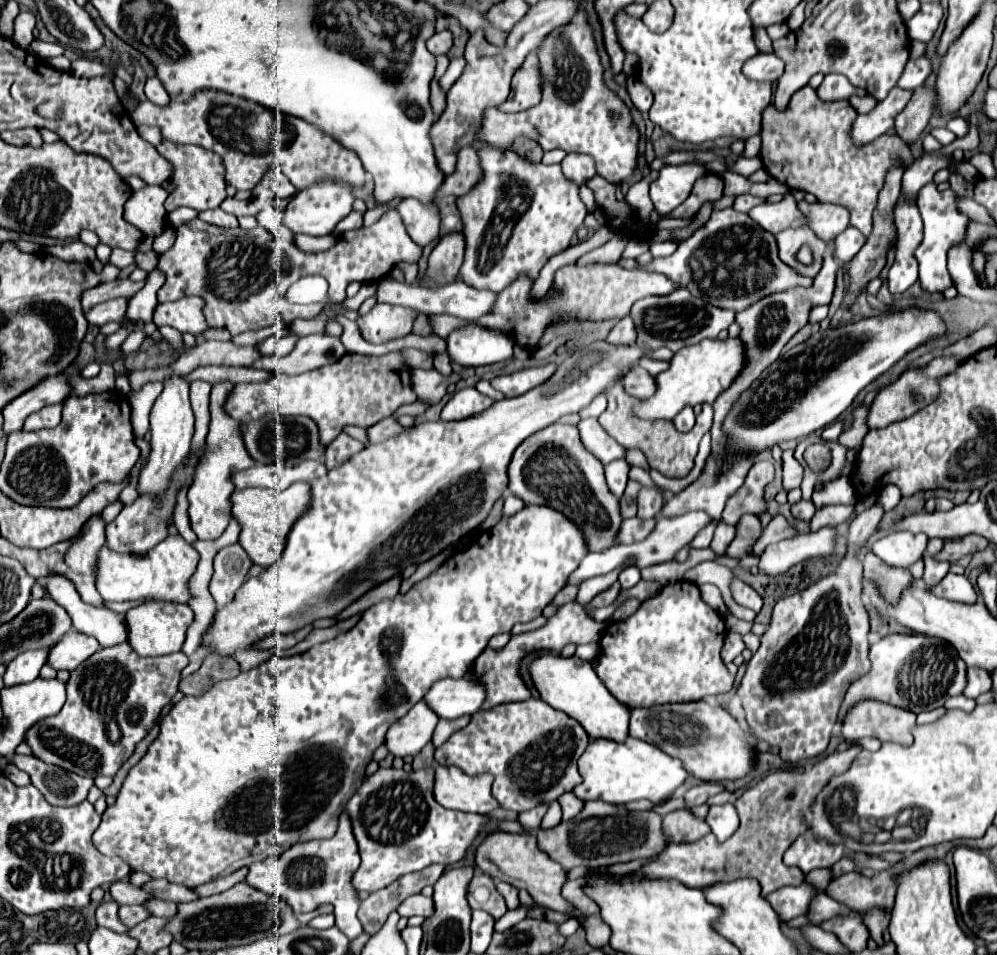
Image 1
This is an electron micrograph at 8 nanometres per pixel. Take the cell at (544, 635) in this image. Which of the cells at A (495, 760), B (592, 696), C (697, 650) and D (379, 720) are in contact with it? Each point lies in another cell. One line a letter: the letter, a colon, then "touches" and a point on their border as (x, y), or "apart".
A: touches (506, 702)
B: touches (551, 652)
C: touches (603, 633)
D: touches (478, 656)

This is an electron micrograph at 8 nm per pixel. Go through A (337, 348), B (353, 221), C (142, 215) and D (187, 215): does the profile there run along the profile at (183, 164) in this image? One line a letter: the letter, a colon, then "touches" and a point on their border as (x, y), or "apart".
A: apart
B: apart
C: touches (163, 203)
D: touches (185, 206)

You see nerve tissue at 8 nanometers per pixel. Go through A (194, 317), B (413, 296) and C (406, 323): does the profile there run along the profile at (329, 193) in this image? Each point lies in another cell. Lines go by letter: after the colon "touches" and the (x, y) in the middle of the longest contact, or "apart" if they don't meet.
A: apart
B: apart
C: apart

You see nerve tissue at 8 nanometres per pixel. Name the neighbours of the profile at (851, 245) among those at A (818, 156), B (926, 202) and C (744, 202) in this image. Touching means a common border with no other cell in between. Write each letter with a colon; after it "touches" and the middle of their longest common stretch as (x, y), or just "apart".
A: touches (858, 230)
B: apart
C: apart

